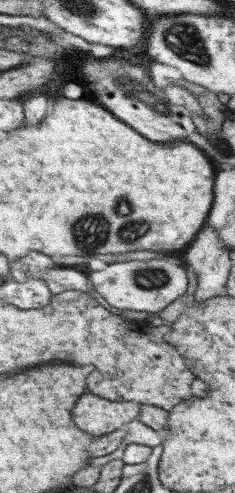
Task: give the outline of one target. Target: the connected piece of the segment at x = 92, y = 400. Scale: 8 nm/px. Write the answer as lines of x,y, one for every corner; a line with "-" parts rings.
85,393
71,411
73,423
91,437
101,437
115,429
123,429
139,415
139,403
133,401
107,401

